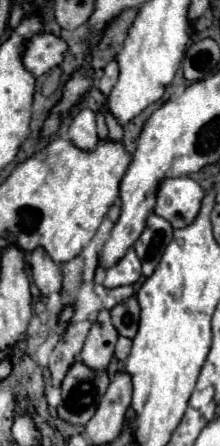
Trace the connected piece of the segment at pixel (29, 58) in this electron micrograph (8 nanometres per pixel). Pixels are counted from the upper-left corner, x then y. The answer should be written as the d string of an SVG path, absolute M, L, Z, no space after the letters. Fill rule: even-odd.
M36 34L30 38L24 50L24 66L34 74L42 76L50 68L62 64L68 54L68 44L54 34Z

